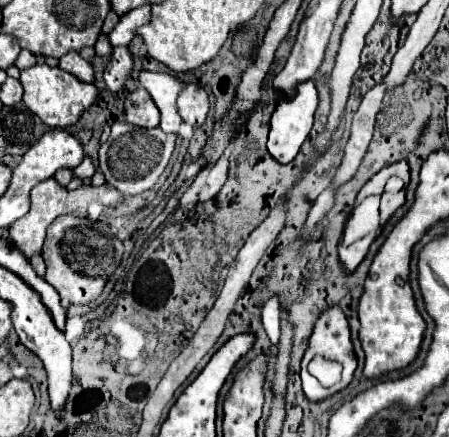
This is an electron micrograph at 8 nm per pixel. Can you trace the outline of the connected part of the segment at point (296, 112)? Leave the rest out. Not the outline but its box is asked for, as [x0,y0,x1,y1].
[268,81,318,163]

